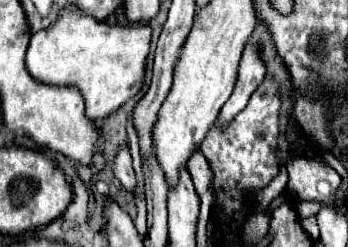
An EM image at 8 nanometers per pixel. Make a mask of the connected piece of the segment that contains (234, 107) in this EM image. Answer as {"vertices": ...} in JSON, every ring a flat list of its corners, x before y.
{"vertices":[[249,41,245,51,243,51,243,57,241,57,239,77,237,77,235,89,219,113,221,127,225,127,239,111,245,109,251,93,263,81,265,73,267,73,267,69,265,69,265,63,261,59,261,45,257,41]]}

